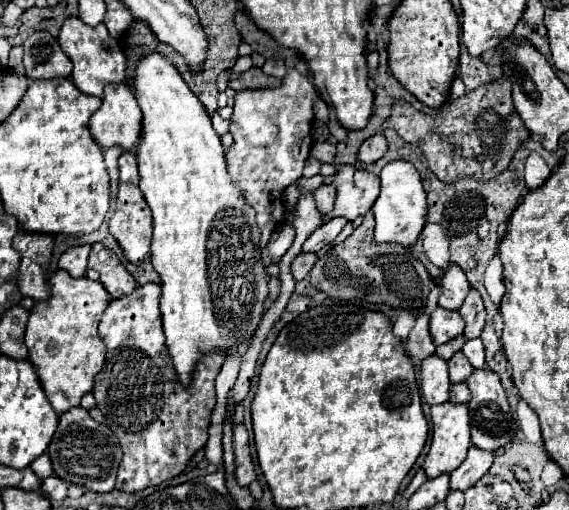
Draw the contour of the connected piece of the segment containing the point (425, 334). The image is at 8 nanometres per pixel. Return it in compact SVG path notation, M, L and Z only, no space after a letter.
M423 314L415 320L415 326L407 338L407 344L405 344L405 350L411 358L429 358L429 354L435 352L435 344L433 344L433 338L429 334L429 316Z

